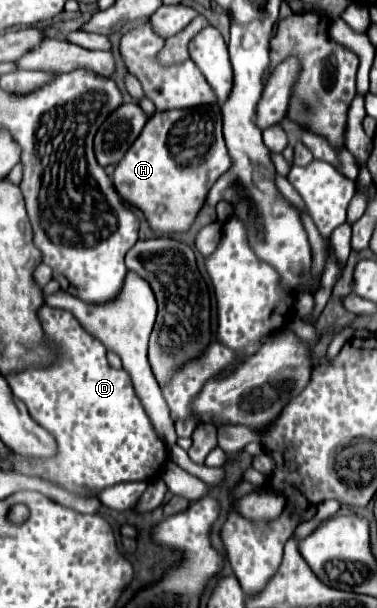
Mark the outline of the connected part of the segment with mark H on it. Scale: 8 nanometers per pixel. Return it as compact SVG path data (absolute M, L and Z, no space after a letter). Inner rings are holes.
M218 102L208 106L194 108L178 108L166 112L154 112L146 122L142 134L118 162L112 182L118 194L128 200L134 208L142 210L150 222L150 226L162 234L186 232L194 222L198 210L204 206L204 198L210 186L232 166L232 158L226 150L222 138L222 108Z

